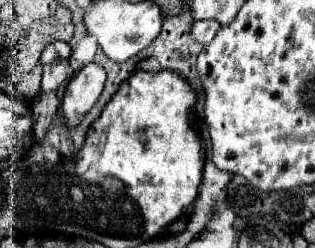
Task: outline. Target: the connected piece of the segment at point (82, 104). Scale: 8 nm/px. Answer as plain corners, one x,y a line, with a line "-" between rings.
88,63
70,79
62,101
62,111
68,127
76,127
92,109
104,89
104,83
106,71
98,63

